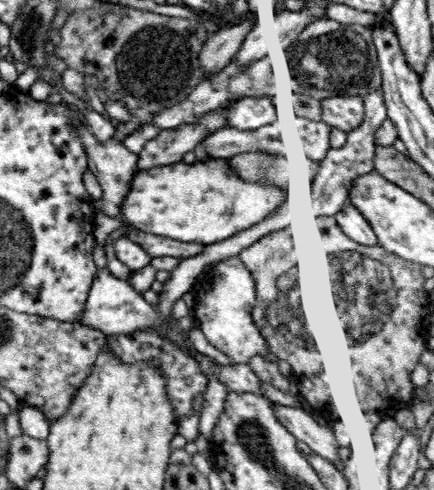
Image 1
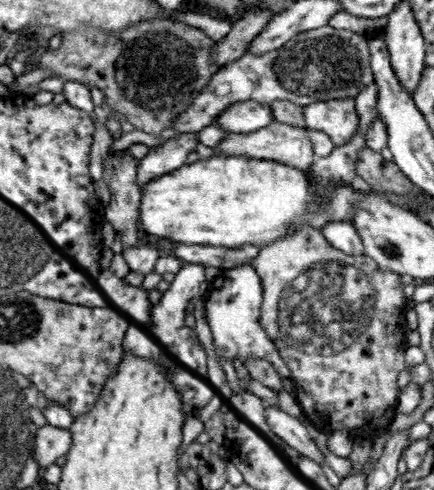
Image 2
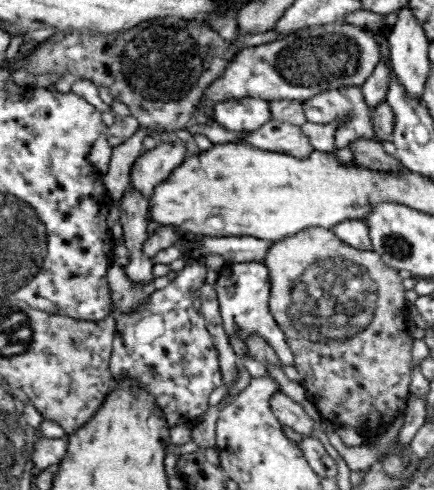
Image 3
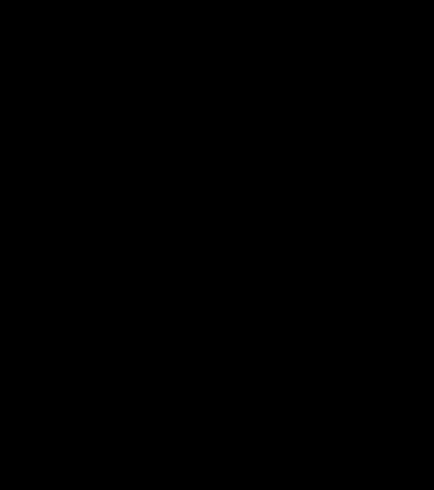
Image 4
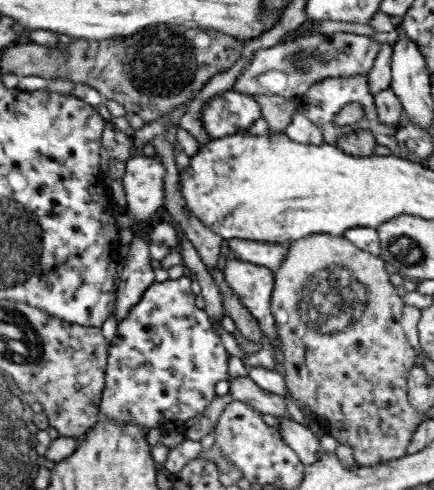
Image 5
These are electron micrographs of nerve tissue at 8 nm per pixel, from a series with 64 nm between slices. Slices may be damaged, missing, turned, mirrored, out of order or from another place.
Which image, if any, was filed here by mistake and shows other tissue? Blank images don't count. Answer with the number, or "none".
none

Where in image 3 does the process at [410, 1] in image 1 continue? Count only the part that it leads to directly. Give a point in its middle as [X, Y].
[408, 47]

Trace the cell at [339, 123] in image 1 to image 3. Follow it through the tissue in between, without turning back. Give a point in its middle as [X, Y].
[347, 103]

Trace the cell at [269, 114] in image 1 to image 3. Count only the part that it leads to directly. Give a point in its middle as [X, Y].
[245, 115]

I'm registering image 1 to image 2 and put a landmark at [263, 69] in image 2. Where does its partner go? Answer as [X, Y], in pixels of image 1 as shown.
[259, 66]

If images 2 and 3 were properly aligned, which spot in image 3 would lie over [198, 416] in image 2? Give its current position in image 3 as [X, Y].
[190, 425]

